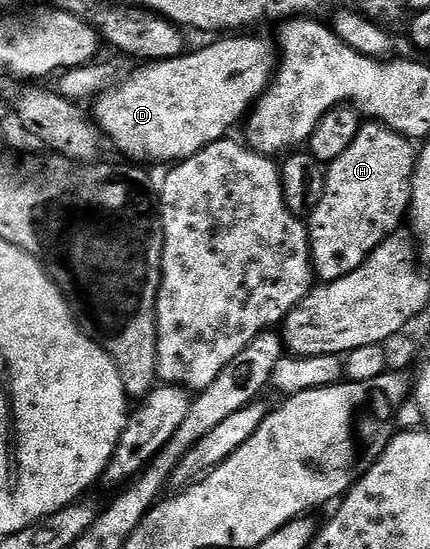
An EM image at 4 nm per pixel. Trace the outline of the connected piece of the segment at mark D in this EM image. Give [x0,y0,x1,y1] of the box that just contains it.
[93,36,276,164]

